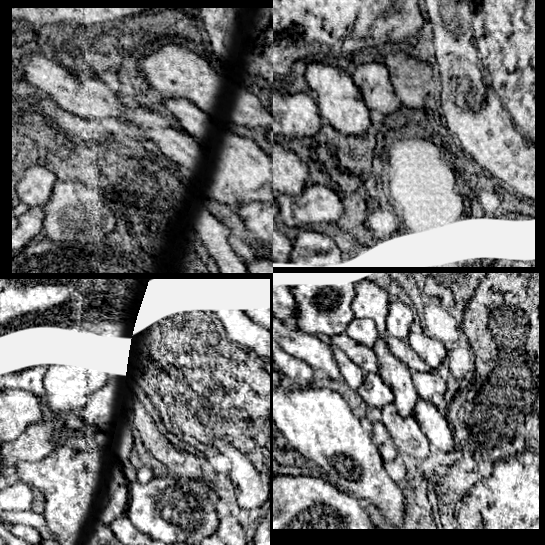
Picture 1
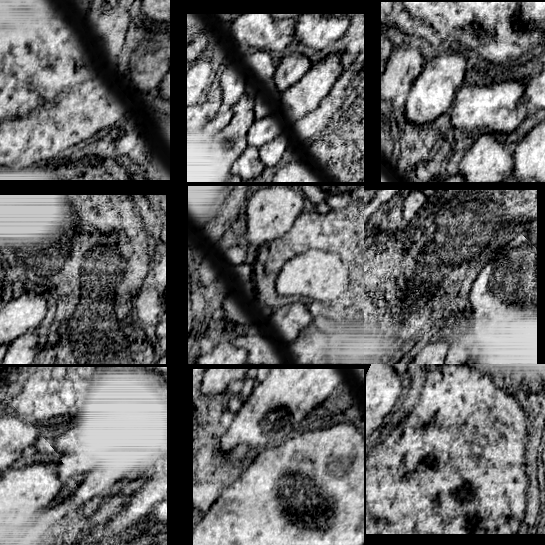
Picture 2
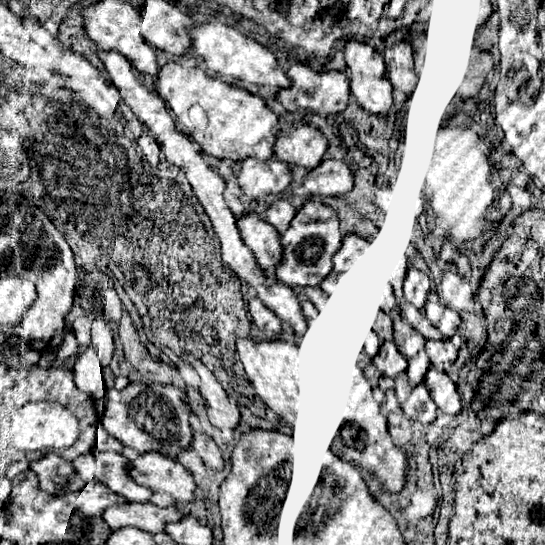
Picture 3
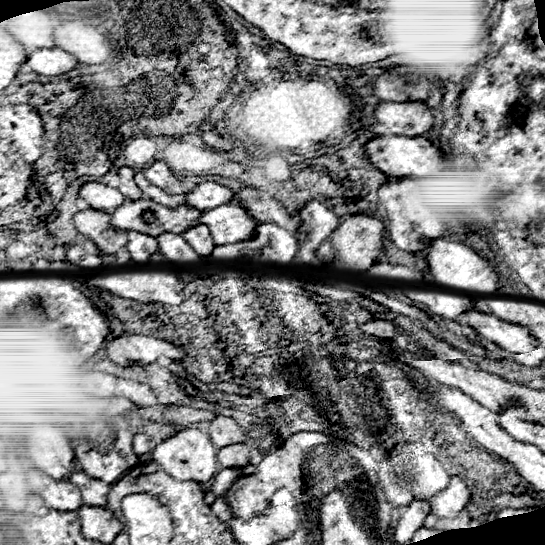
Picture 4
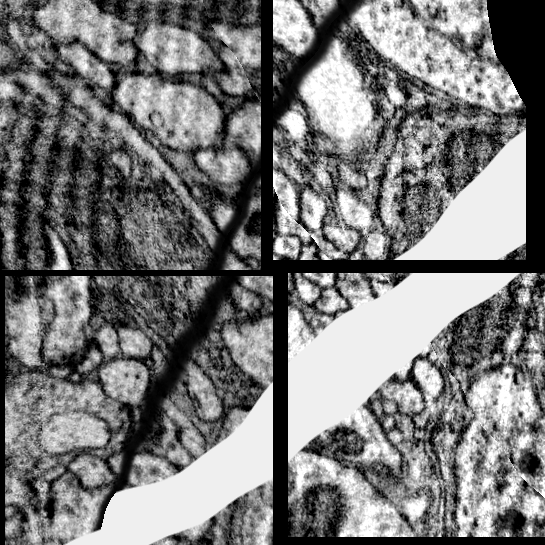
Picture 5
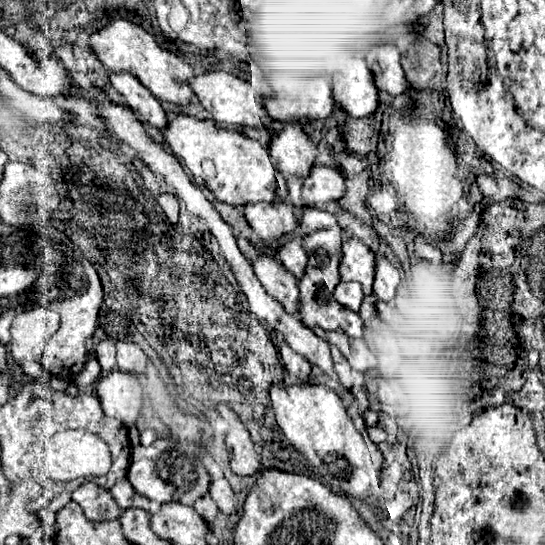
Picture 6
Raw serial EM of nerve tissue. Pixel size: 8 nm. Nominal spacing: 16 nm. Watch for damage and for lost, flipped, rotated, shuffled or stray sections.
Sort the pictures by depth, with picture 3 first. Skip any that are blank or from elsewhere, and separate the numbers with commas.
3, 1, 6, 5, 2, 4

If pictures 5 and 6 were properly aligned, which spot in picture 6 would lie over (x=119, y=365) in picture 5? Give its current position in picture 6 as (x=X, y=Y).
(x=115, y=378)

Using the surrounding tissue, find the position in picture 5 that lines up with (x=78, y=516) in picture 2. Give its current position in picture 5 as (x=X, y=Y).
(x=92, y=122)

